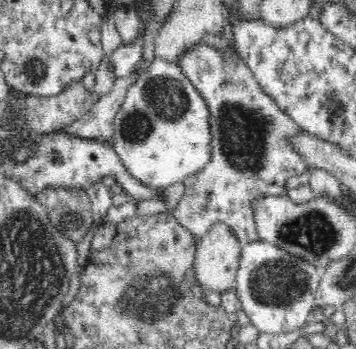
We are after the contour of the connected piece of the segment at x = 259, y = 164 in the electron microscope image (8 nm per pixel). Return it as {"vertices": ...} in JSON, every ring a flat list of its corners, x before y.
{"vertices":[[200,41,184,49,177,56,177,62,201,96,209,102,214,138,212,138,212,160,202,170,183,180,185,190,173,211,174,217,192,232,197,241,214,221,224,221,230,225,242,244,256,242,258,235,251,212,251,200,266,193,282,195,286,192,284,187,286,181,291,176,303,176,308,173,307,164,287,143,287,138,300,130,270,97,266,97,253,72,238,55,232,54,227,58]]}

